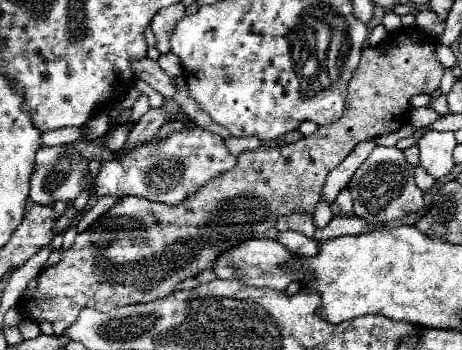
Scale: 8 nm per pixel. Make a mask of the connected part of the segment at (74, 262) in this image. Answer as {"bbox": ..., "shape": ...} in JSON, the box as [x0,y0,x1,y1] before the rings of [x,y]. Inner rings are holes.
{"bbox":[19,28,445,334],"shape":[[[399,28],[391,32],[377,48],[365,48],[361,52],[361,64],[353,72],[349,82],[349,94],[345,102],[345,114],[329,126],[319,126],[311,136],[305,136],[293,144],[285,146],[261,146],[253,152],[243,152],[237,158],[237,164],[231,172],[217,176],[207,186],[199,188],[193,196],[189,196],[179,206],[155,204],[143,198],[127,196],[121,198],[109,212],[103,214],[103,220],[95,222],[89,230],[75,238],[75,246],[69,248],[61,262],[43,270],[35,280],[29,282],[23,302],[19,302],[19,310],[23,318],[41,322],[49,320],[53,324],[55,334],[63,334],[67,326],[77,320],[81,308],[95,308],[99,312],[109,312],[117,306],[149,302],[153,298],[169,296],[175,286],[195,276],[199,270],[207,270],[213,266],[213,260],[229,250],[231,246],[249,240],[261,238],[269,228],[273,228],[275,220],[283,214],[293,212],[315,212],[315,204],[321,198],[321,190],[327,174],[359,144],[367,138],[377,138],[401,128],[409,118],[409,98],[415,94],[433,94],[439,90],[445,68],[435,58],[435,40],[421,32],[419,28]]]}

